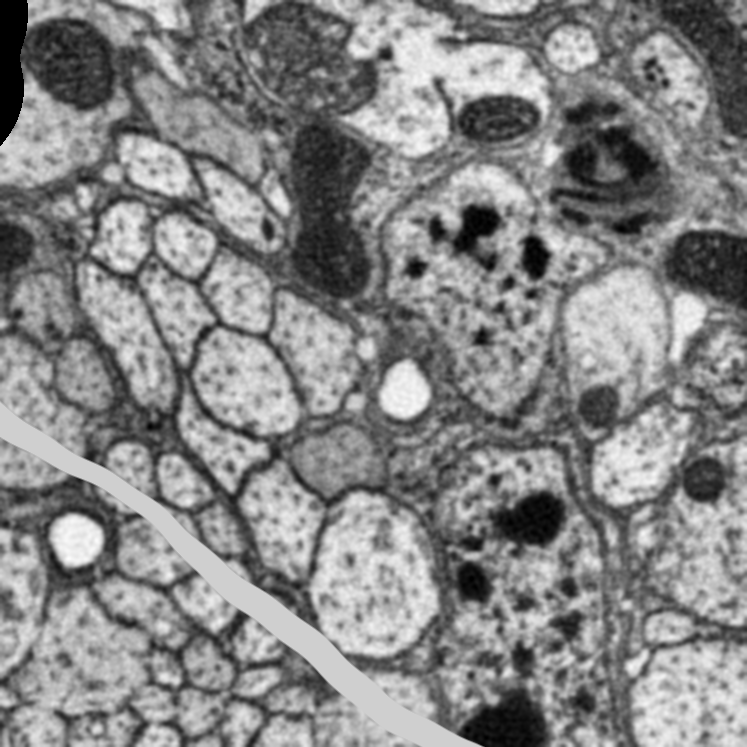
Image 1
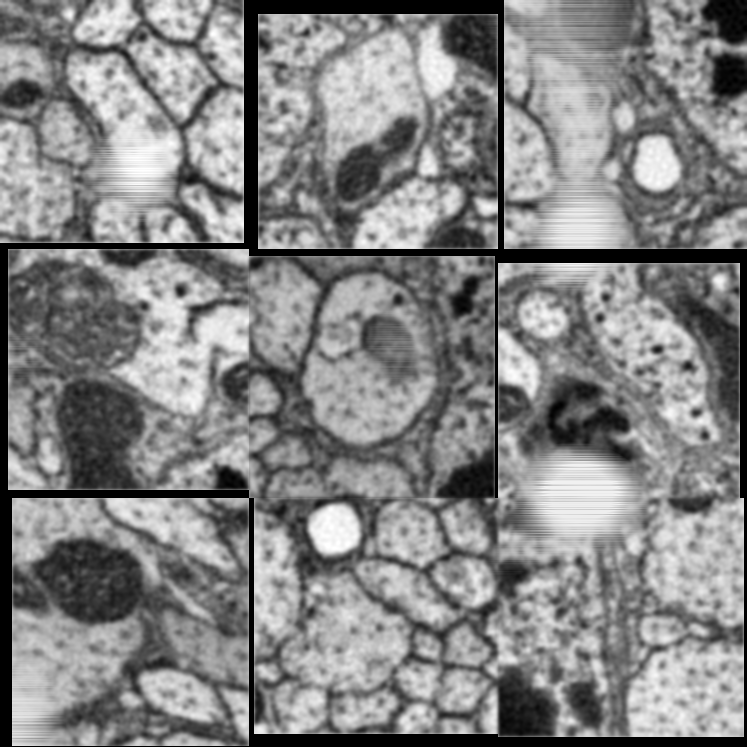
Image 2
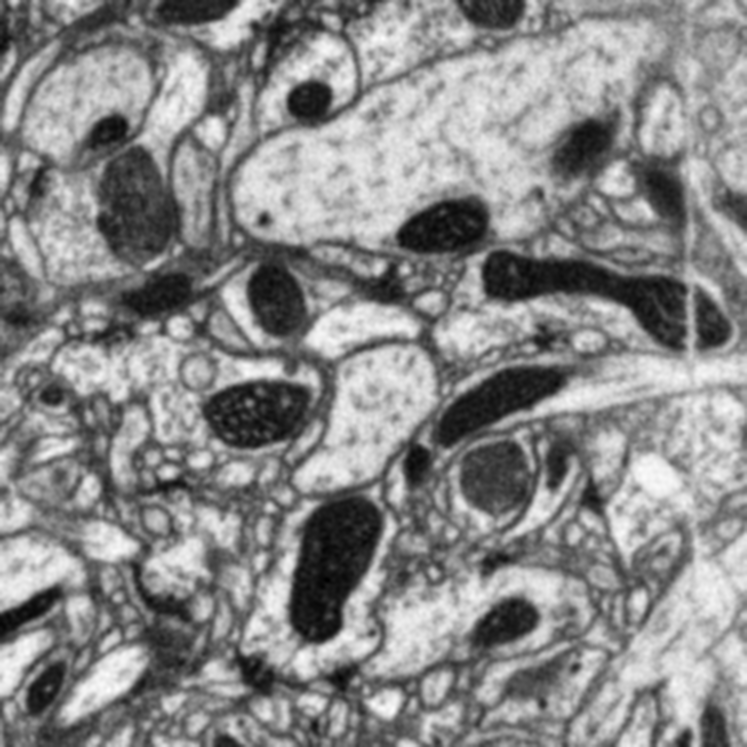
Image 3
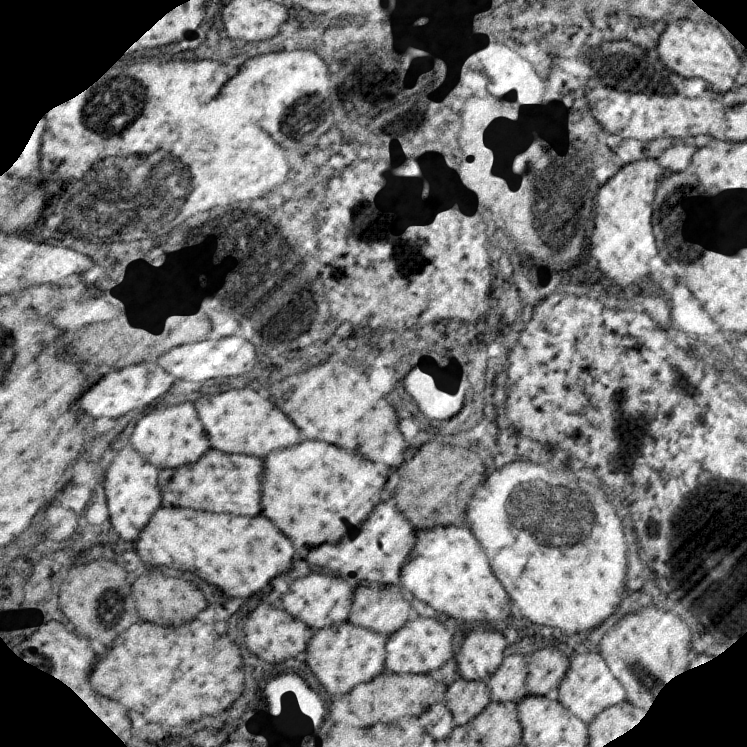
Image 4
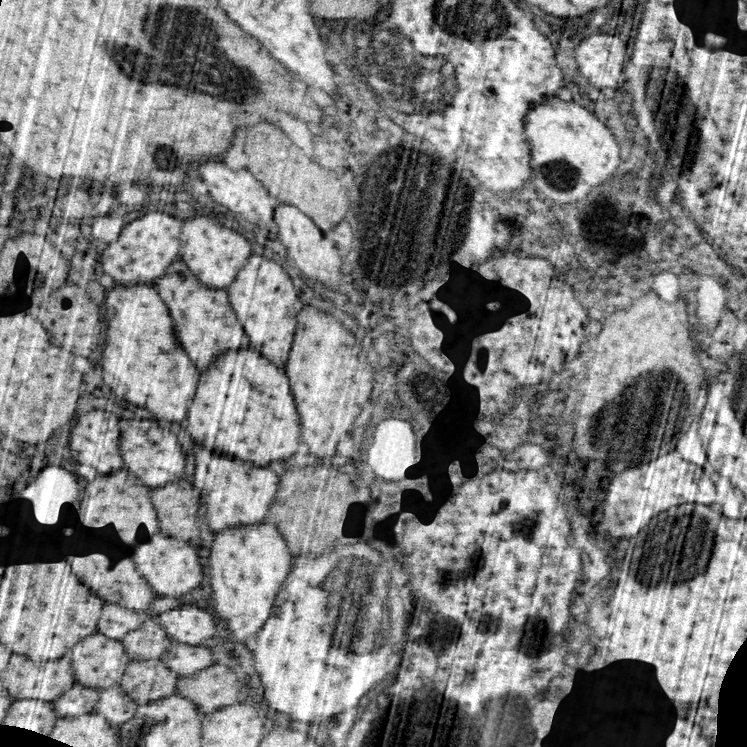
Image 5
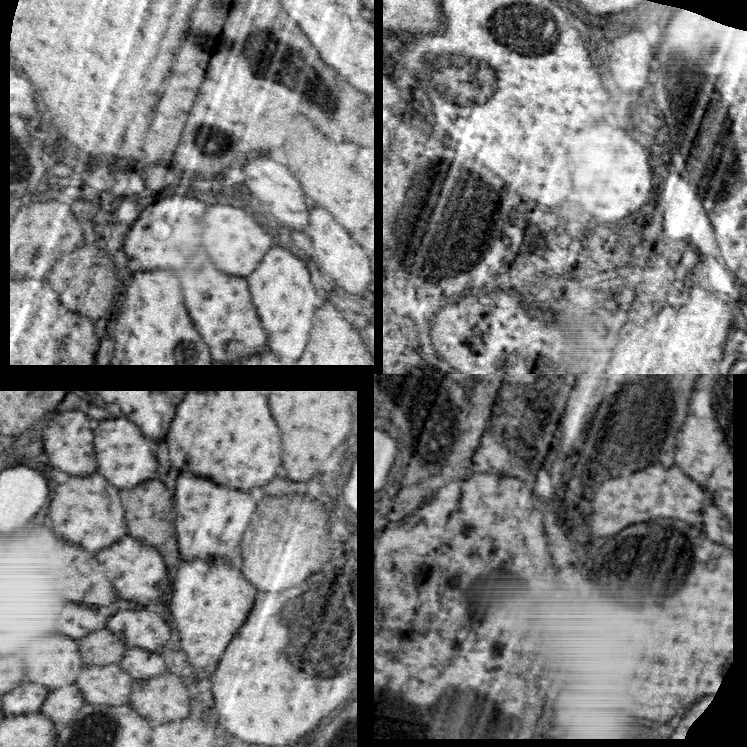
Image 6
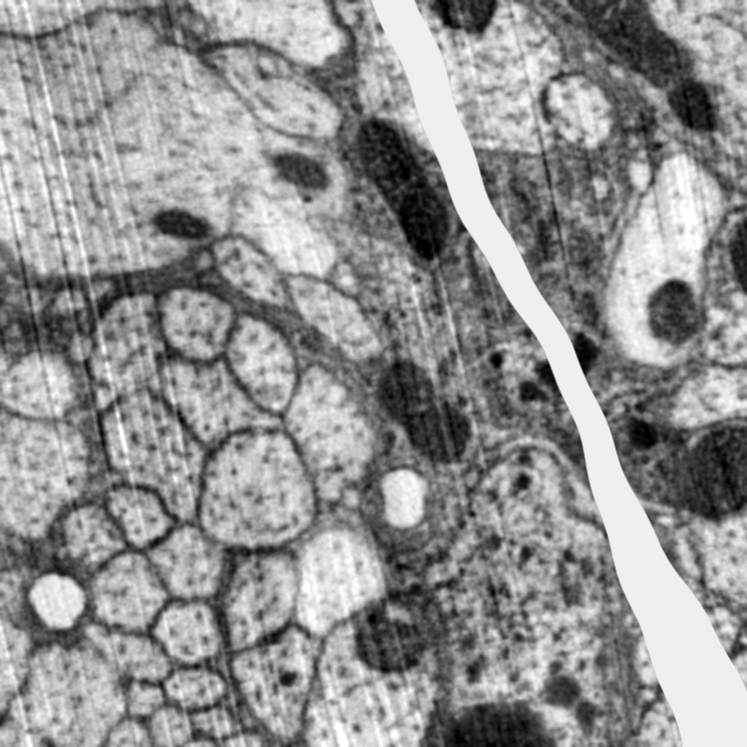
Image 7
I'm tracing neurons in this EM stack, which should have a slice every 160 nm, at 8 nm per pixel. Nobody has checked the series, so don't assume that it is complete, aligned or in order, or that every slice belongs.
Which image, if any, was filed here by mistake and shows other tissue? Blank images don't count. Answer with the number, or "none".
3

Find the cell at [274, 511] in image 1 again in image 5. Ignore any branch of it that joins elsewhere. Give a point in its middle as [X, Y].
[248, 565]

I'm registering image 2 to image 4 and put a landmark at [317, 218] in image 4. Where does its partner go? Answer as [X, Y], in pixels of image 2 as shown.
[203, 465]

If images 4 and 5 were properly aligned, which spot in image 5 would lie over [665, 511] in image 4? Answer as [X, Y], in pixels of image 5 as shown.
[418, 693]

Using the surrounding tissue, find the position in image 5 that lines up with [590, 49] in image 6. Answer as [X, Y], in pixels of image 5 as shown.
[553, 32]

